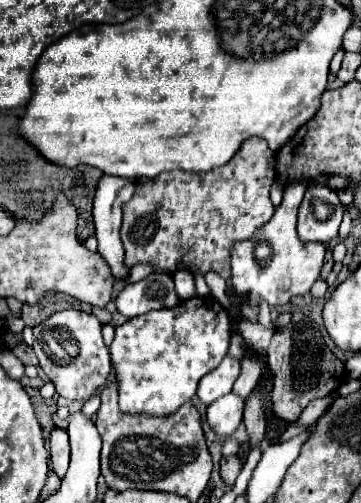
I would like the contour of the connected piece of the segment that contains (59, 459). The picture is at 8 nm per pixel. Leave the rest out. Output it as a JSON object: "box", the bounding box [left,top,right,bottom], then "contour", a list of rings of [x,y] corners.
{"box":[49,428,70,479],"contour":[[[55,428],[49,438],[49,454],[51,454],[51,467],[55,474],[62,479],[69,467],[70,444],[65,428]]]}

